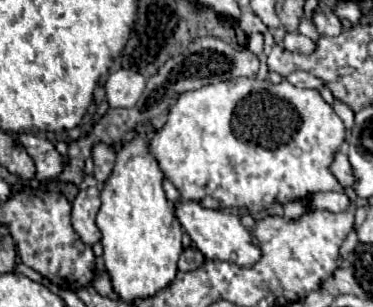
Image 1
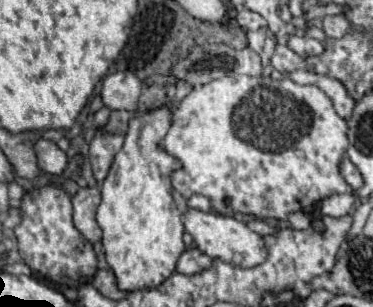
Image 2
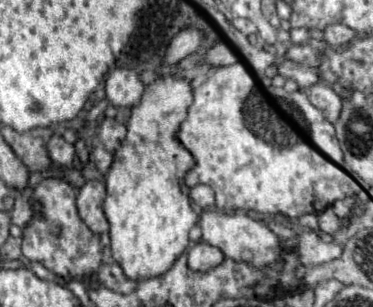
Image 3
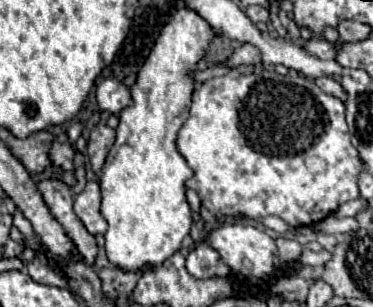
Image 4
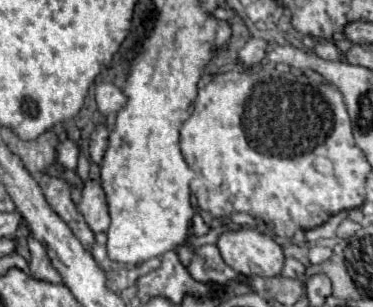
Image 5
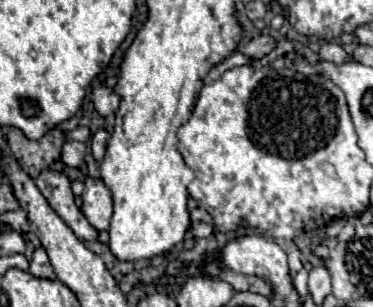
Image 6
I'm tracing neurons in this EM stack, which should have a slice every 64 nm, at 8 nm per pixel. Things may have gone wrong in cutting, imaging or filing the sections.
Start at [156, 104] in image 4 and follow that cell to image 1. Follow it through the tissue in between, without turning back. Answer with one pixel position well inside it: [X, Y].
[142, 240]

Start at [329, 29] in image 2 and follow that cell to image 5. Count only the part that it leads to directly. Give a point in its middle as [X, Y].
[359, 33]

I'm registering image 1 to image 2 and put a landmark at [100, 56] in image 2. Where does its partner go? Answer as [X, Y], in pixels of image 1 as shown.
[100, 56]

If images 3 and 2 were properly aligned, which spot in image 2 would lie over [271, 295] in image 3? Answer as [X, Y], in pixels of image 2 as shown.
[265, 300]

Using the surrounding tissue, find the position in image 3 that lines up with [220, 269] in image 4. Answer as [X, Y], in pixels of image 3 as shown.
[225, 265]

